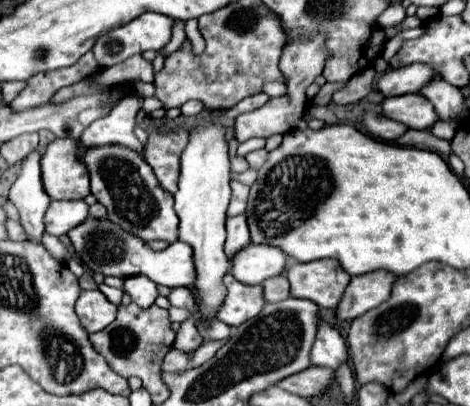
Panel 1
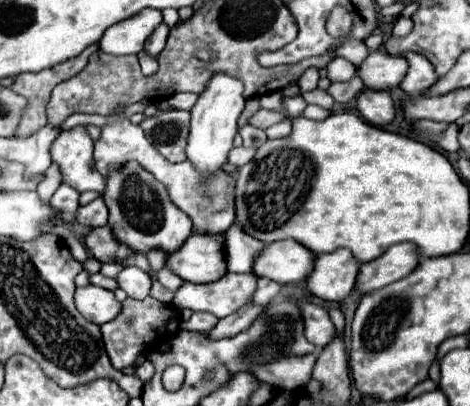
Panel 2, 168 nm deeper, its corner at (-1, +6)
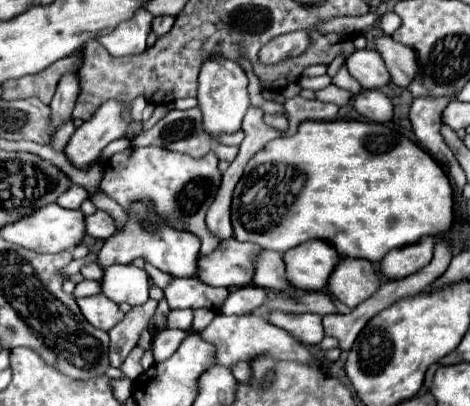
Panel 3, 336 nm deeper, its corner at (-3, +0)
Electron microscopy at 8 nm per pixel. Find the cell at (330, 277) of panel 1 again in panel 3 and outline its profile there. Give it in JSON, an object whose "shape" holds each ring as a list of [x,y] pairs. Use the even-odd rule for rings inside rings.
{"shape":[[[349,257],[335,267],[327,287],[333,295],[337,295],[339,301],[353,309],[361,301],[369,299],[379,289],[379,285],[381,279],[371,261]]]}

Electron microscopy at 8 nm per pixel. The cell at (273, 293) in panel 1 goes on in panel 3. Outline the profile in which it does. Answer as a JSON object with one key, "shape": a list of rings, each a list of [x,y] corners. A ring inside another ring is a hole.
{"shape":[[[247,285],[243,289],[239,287],[229,293],[229,297],[219,307],[217,313],[221,313],[221,315],[247,315],[247,313],[253,313],[257,307],[261,307],[265,303],[265,299],[267,299],[267,291],[263,287],[255,287],[255,285]]]}

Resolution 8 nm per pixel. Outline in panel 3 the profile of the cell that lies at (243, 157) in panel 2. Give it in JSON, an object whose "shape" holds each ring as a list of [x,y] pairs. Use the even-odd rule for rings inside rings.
{"shape":[[[215,143],[213,145],[213,151],[215,151],[215,155],[219,157],[219,159],[223,159],[223,161],[233,161],[235,159],[235,155],[237,155],[237,147],[227,147],[227,145],[221,145],[221,143]]]}

